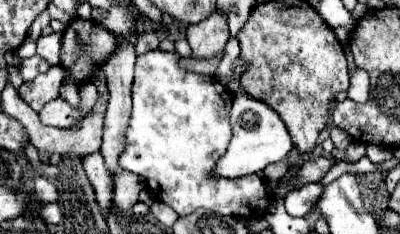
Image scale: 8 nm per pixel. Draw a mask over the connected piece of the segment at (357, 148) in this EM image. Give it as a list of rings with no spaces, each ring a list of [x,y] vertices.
[[[352,142],[352,144],[346,148],[346,156],[348,156],[352,162],[358,162],[362,156],[366,156],[366,144],[364,144],[364,142]]]

